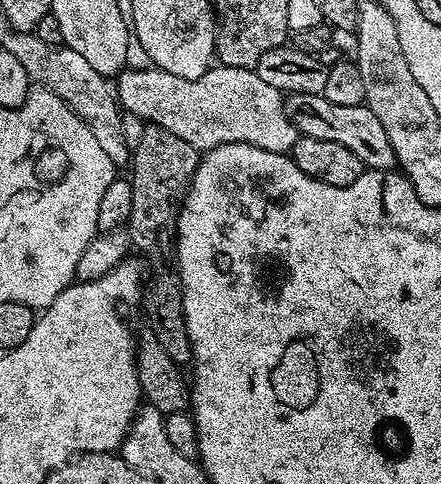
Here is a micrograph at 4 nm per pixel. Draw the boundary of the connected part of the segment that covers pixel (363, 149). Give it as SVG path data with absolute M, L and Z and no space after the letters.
M290 93L286 97L286 108L297 134L314 139L330 139L330 143L342 143L342 147L358 155L365 170L392 171L397 168L394 147L390 147L390 139L386 139L386 131L382 123L378 123L378 115L374 115L367 105L341 107L338 103L326 100L323 93Z

